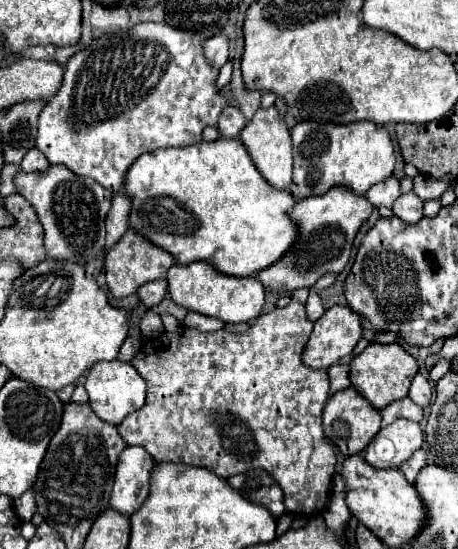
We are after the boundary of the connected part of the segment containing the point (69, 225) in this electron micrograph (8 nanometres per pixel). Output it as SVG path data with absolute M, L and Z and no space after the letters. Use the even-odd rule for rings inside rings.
M48 166L42 172L20 172L16 176L18 192L34 206L44 226L44 244L50 258L86 264L104 248L104 220L112 204L112 194L92 178L76 176L66 166Z

